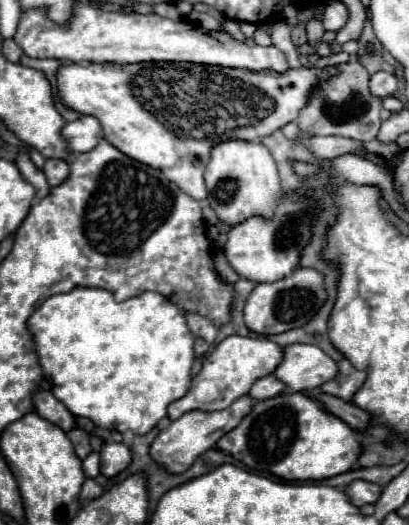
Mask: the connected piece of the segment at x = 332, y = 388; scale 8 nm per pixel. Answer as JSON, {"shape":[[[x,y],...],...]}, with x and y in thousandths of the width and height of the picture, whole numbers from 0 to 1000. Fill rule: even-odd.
{"shape":[[[834,684],[829,688],[829,714],[814,726],[790,730],[780,741],[800,752],[858,764],[858,756],[878,745],[888,726],[892,726],[892,707],[878,707],[848,684]]]}

